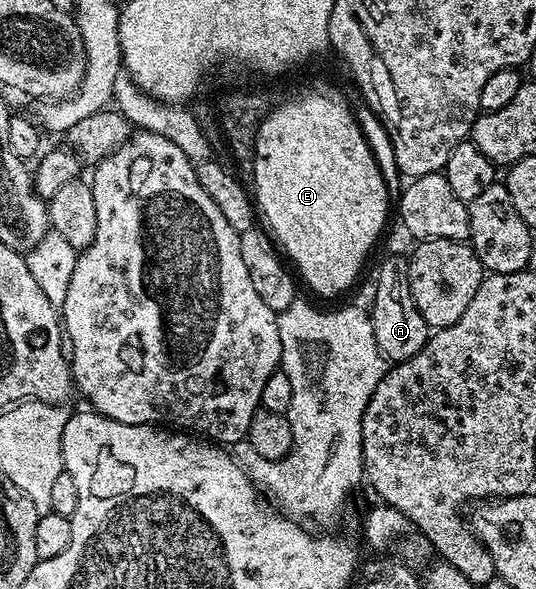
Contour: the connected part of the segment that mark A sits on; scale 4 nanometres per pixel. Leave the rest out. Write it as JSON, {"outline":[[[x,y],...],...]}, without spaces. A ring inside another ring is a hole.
{"outline":[[[391,256],[379,268],[379,281],[375,284],[375,305],[370,305],[373,338],[388,361],[398,362],[413,358],[427,344],[429,329],[421,310],[415,308],[407,273],[408,261]]]}

